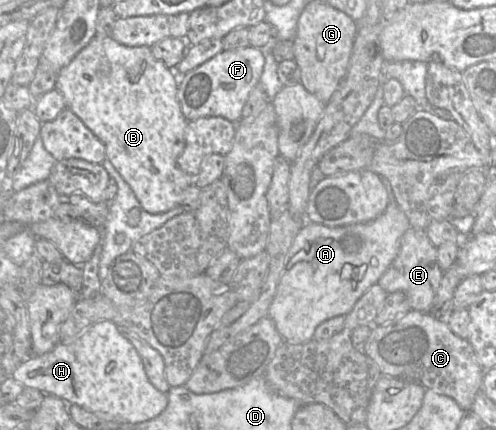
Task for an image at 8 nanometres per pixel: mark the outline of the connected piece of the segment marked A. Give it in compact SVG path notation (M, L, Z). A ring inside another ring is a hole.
M389 203L386 210L376 219L364 223L328 227L306 222L296 237L286 257L284 272L267 316L271 318L276 330L291 344L303 344L313 339L316 327L335 316L345 316L357 300L374 284L377 284L398 254L403 234L411 227L405 213L398 204Z

